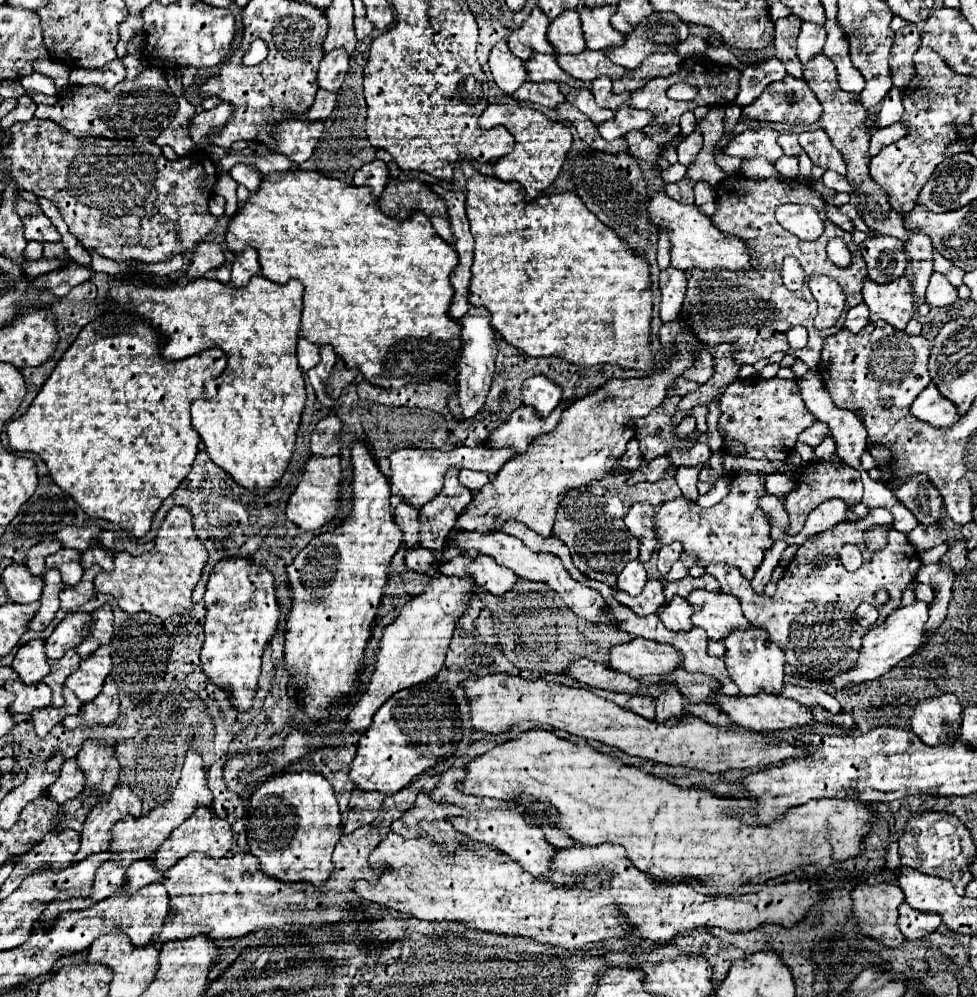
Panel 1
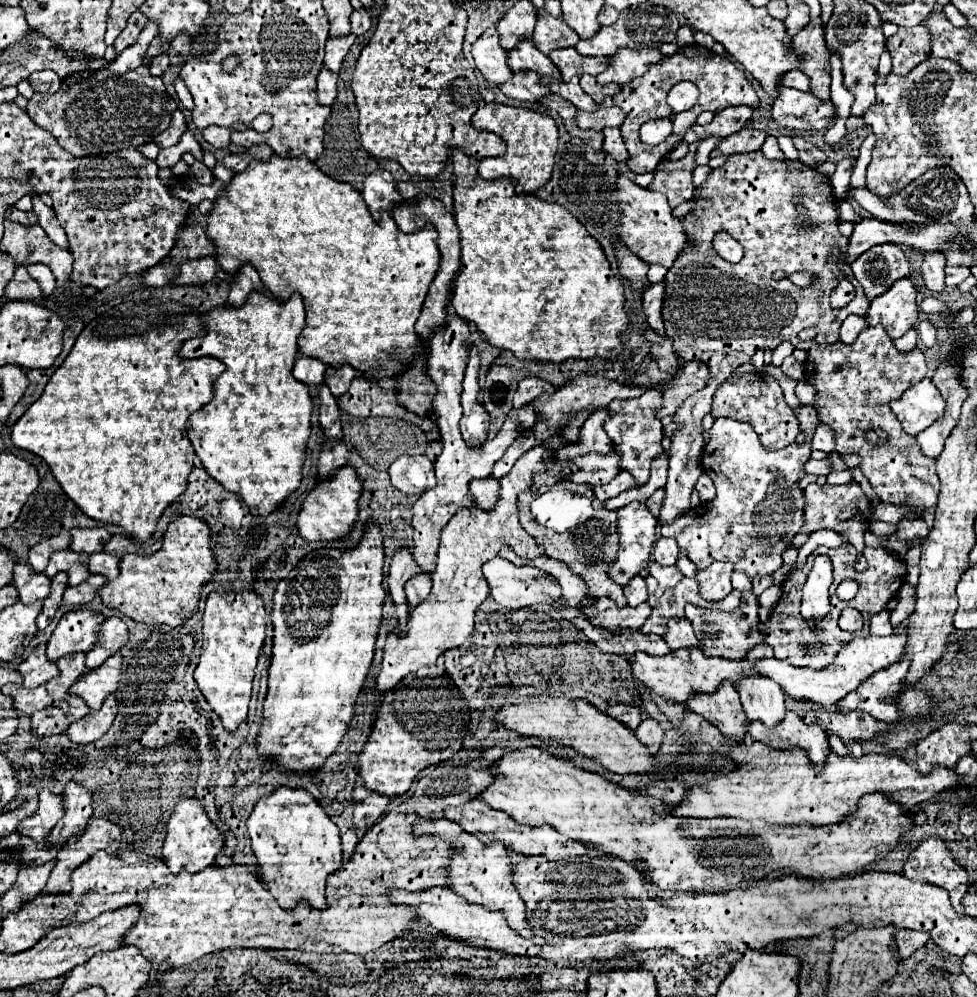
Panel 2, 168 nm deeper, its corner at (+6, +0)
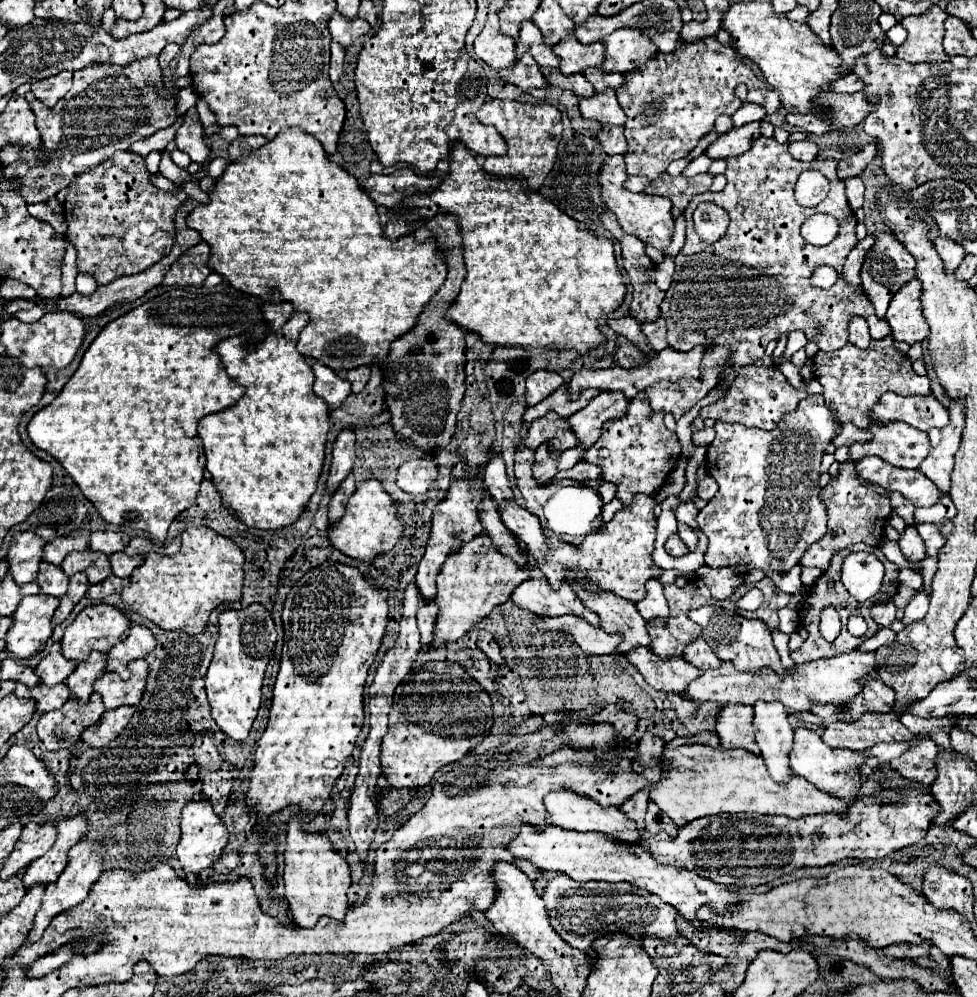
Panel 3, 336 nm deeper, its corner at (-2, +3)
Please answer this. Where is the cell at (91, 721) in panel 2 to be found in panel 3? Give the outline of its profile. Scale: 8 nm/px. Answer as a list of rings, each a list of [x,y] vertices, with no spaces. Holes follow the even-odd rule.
[[[120,706],[116,710],[106,710],[100,724],[90,726],[82,734],[82,740],[90,744],[92,748],[104,748],[108,742],[116,740],[122,734],[122,730],[128,726],[132,716],[134,716],[132,706]]]

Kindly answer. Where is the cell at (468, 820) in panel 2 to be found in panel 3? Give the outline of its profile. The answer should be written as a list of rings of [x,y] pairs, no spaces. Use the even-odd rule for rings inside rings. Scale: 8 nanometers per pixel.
[[[522,826],[516,840],[510,844],[510,852],[518,858],[530,860],[542,870],[554,870],[570,876],[576,882],[602,880],[602,882],[628,882],[636,888],[642,888],[650,894],[658,894],[662,902],[674,906],[696,930],[704,930],[710,924],[696,918],[696,912],[702,906],[712,908],[716,914],[728,912],[732,906],[748,900],[756,892],[768,892],[768,886],[732,886],[718,884],[708,878],[702,878],[694,870],[686,870],[678,864],[660,864],[654,856],[640,844],[620,848],[614,840],[608,840],[606,834],[600,832],[568,832],[558,826],[550,826],[546,832],[534,830],[530,826]]]

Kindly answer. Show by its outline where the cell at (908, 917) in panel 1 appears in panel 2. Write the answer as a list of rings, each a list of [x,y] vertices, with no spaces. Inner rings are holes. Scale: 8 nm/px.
[[[896,929],[896,945],[900,951],[900,959],[908,959],[918,947],[926,945],[930,935],[926,931],[912,931],[912,929]]]

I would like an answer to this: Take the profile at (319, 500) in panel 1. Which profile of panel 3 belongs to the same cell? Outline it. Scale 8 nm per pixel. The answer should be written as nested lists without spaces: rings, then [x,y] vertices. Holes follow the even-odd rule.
[[[366,480],[358,484],[356,492],[350,496],[344,518],[336,526],[330,526],[328,538],[346,556],[372,564],[376,556],[390,552],[402,536],[404,536],[404,522],[400,520],[398,514],[398,502],[382,488],[378,480]]]

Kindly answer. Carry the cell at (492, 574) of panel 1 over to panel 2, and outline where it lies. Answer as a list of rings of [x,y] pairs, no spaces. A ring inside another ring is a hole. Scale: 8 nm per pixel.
[[[494,557],[488,563],[482,565],[482,573],[484,579],[488,581],[490,587],[490,595],[496,603],[500,603],[502,607],[508,609],[520,609],[526,605],[536,605],[536,603],[554,603],[554,601],[562,601],[560,597],[560,587],[556,585],[556,581],[552,581],[552,577],[548,577],[546,573],[540,573],[538,569],[532,567],[518,567],[506,559]]]

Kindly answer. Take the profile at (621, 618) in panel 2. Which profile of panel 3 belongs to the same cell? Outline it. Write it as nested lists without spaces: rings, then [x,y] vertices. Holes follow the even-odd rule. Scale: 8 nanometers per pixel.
[[[558,616],[558,618],[536,618],[534,626],[538,632],[564,632],[574,638],[574,642],[590,656],[614,654],[616,646],[624,638],[616,638],[616,634],[606,634],[602,628],[588,626],[582,618],[572,616]]]

